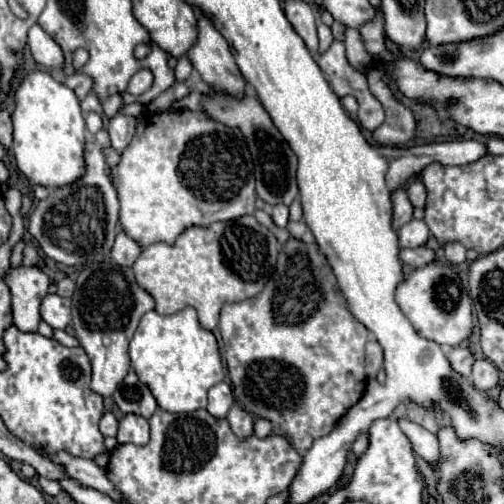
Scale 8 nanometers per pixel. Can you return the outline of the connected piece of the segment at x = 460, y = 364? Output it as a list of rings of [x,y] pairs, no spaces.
[[[451,347],[447,351],[447,357],[449,357],[449,361],[451,361],[451,365],[453,365],[453,369],[457,373],[461,373],[465,377],[471,375],[471,367],[475,363],[475,357],[473,357],[473,353],[469,349],[465,349],[465,347]]]

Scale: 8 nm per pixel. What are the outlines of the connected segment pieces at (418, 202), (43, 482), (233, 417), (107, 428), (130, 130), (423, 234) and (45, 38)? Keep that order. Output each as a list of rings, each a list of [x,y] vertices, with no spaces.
[[[411,181],[409,187],[407,187],[407,193],[409,193],[409,199],[413,203],[413,207],[425,207],[425,197],[427,197],[427,191],[425,191],[425,185],[421,181]]]
[[[39,477],[39,485],[41,485],[41,489],[43,489],[47,495],[59,495],[59,493],[63,491],[59,481],[53,481],[53,479],[47,479],[47,477]]]
[[[233,405],[233,409],[229,409],[227,421],[231,425],[231,431],[239,439],[247,439],[253,435],[253,417],[247,411],[243,411],[239,405]]]
[[[105,413],[99,421],[99,429],[101,433],[107,437],[107,435],[115,435],[117,433],[117,419],[113,413]]]
[[[117,113],[111,121],[109,121],[109,135],[111,135],[111,145],[113,149],[121,155],[125,151],[125,147],[131,143],[135,133],[135,117],[125,117],[121,113]]]
[[[413,219],[409,225],[403,225],[399,229],[399,245],[401,249],[415,249],[425,245],[429,239],[429,227],[423,219]]]
[[[33,25],[29,29],[29,49],[37,63],[51,67],[53,71],[61,69],[61,65],[63,65],[61,47],[39,25]]]

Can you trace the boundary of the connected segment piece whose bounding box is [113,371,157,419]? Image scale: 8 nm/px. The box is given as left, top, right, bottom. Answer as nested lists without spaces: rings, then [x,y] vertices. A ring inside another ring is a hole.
[[[129,371],[129,375],[117,387],[113,399],[119,405],[121,413],[137,413],[143,415],[145,419],[149,419],[157,409],[157,401],[151,395],[149,387],[143,385],[133,371]]]

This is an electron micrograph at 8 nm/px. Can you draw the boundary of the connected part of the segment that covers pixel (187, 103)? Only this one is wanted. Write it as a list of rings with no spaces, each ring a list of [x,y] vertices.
[[[197,91],[189,93],[189,97],[177,101],[173,109],[193,109],[193,111],[201,111],[203,109],[203,105],[201,105],[201,93],[197,93]]]

